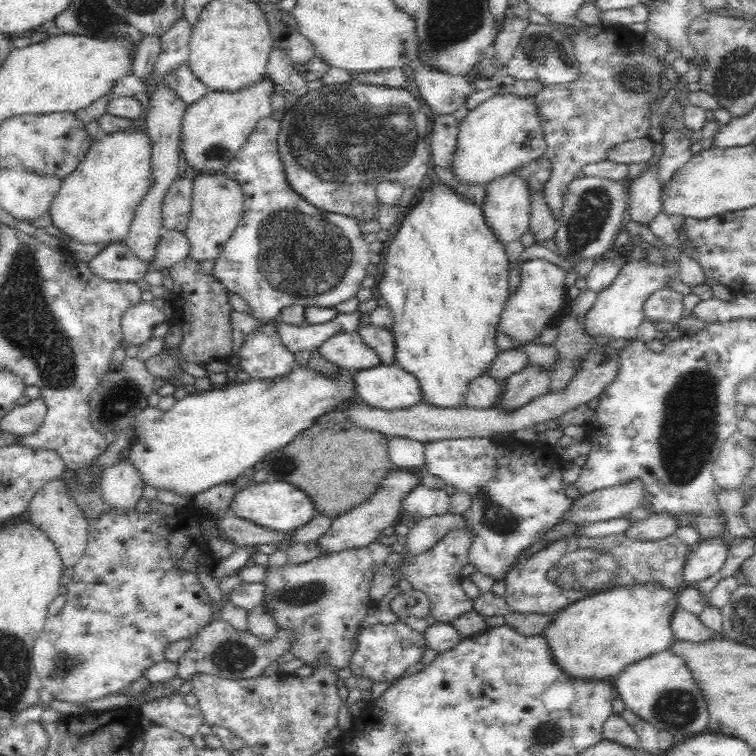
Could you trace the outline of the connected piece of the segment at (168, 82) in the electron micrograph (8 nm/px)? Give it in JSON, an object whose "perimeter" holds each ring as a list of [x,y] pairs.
{"perimeter":[[[186,63],[164,74],[160,82],[187,105],[200,100],[209,92],[207,87],[190,71]]]}

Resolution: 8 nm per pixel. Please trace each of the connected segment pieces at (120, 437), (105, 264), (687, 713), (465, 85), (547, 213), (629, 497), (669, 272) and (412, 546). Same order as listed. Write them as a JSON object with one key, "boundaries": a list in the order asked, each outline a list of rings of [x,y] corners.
{"boundaries":[[[[296,367],[285,377],[272,380],[251,378],[233,386],[223,386],[208,389],[200,393],[190,393],[177,400],[172,408],[162,411],[158,406],[144,408],[136,413],[134,420],[116,432],[114,441],[106,444],[104,452],[100,452],[90,464],[73,470],[70,477],[63,476],[64,489],[73,497],[78,484],[83,485],[90,492],[96,492],[96,482],[100,484],[103,470],[118,463],[130,463],[134,471],[140,473],[144,486],[152,486],[156,490],[174,491],[188,499],[187,508],[193,506],[193,498],[200,492],[216,486],[221,482],[234,481],[243,474],[246,468],[260,466],[263,458],[272,451],[286,446],[298,433],[308,429],[320,415],[336,411],[340,406],[352,402],[357,398],[356,385],[352,383],[352,370],[340,369],[334,377],[314,372],[310,367]]],[[[124,242],[110,243],[102,252],[98,252],[92,260],[88,260],[86,263],[94,275],[114,282],[136,282],[140,278],[145,278],[148,271],[147,263],[140,260]]],[[[668,649],[633,662],[612,680],[616,697],[624,702],[624,708],[634,711],[659,731],[680,732],[675,736],[676,740],[686,740],[706,731],[708,708],[704,704],[704,696],[700,696],[684,660]]],[[[487,56],[478,65],[474,66],[474,70],[466,76],[448,76],[444,72],[437,72],[426,64],[418,64],[414,66],[414,81],[420,91],[421,98],[424,100],[427,112],[431,117],[440,116],[442,114],[453,114],[460,108],[465,106],[466,100],[473,94],[472,82],[480,78],[492,78],[498,71],[498,67],[494,61]]],[[[543,192],[532,196],[530,202],[529,234],[536,243],[550,244],[558,228],[558,221],[554,219],[550,207],[546,204]]],[[[640,479],[595,490],[575,499],[566,521],[583,526],[598,520],[612,520],[642,505],[644,497],[645,484]]],[[[647,256],[641,261],[626,263],[620,268],[614,282],[599,292],[596,302],[588,308],[588,312],[584,316],[583,330],[590,337],[636,338],[638,328],[646,320],[644,313],[642,313],[646,298],[654,290],[666,287],[666,282],[679,278],[678,268],[678,264],[648,264]]],[[[448,510],[444,514],[434,514],[434,516],[420,519],[418,524],[415,524],[414,528],[409,530],[407,535],[408,542],[406,542],[404,549],[412,557],[426,552],[449,530],[464,527],[467,518],[466,513],[460,512],[460,514],[456,514]]]]}

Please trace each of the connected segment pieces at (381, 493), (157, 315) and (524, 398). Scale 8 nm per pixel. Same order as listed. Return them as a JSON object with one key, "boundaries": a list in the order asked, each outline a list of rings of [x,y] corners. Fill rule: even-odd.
{"boundaries":[[[[398,469],[393,474],[387,474],[379,484],[377,491],[363,503],[357,504],[349,511],[337,514],[331,522],[331,528],[316,540],[321,552],[336,554],[344,550],[364,548],[382,537],[381,533],[386,527],[393,525],[399,515],[402,515],[400,502],[402,498],[418,484],[420,477],[406,469]]],[[[141,300],[124,311],[121,320],[123,340],[129,345],[144,345],[153,336],[154,328],[165,321],[164,318],[163,311],[151,302]]],[[[527,364],[520,372],[502,381],[503,391],[498,407],[510,412],[546,394],[550,389],[550,375],[537,364]]]]}

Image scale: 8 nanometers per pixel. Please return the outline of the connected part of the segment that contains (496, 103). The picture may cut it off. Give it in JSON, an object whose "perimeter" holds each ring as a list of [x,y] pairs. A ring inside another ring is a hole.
{"perimeter":[[[512,94],[492,96],[459,122],[456,148],[448,164],[453,176],[473,186],[484,187],[496,178],[512,173],[520,164],[536,160],[547,150],[540,127],[540,116],[532,98],[517,98]]]}

